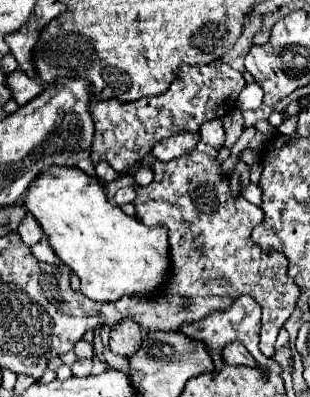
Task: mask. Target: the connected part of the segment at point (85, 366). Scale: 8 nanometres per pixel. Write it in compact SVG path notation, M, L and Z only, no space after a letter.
M77 360L71 365L71 371L74 376L85 377L91 374L93 362L92 360Z

